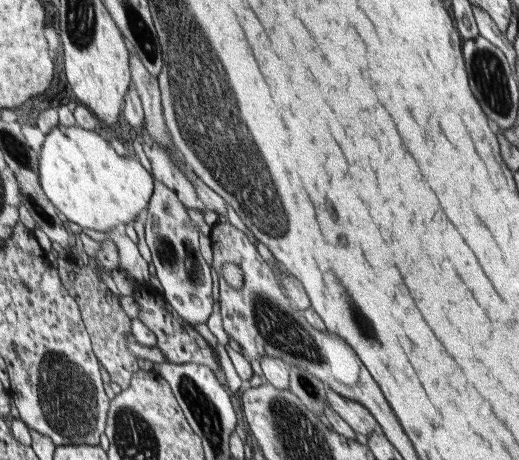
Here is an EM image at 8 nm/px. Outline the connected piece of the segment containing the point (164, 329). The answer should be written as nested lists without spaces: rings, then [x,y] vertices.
[[[130,277],[130,281],[134,283],[134,289],[132,289],[132,295],[130,295],[130,297],[132,297],[132,301],[134,301],[136,307],[138,307],[138,317],[136,317],[136,319],[138,319],[140,323],[144,323],[144,325],[154,333],[154,337],[156,337],[156,345],[154,345],[154,347],[164,355],[166,363],[198,363],[198,365],[204,365],[204,367],[208,367],[208,369],[216,375],[216,379],[218,379],[218,381],[222,383],[222,387],[226,389],[224,371],[222,371],[220,365],[218,365],[216,351],[210,349],[208,343],[196,333],[194,325],[186,323],[186,321],[178,315],[178,311],[174,311],[174,307],[164,301],[166,297],[162,297],[148,281],[140,283],[140,281],[136,281],[136,279],[132,279],[132,277]]]

